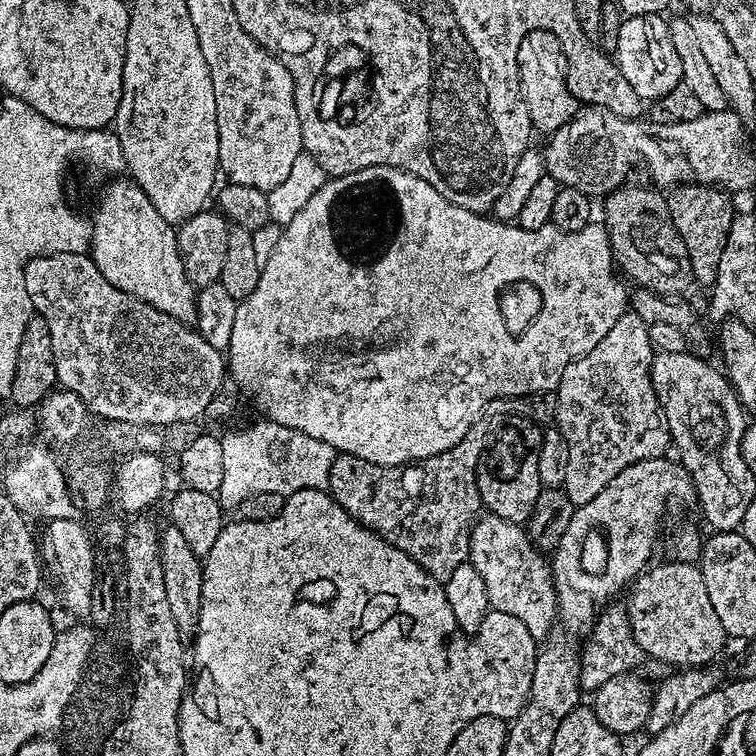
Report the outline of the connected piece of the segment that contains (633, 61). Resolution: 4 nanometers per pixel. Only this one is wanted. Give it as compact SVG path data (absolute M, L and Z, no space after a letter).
M663 15L627 17L618 30L614 59L622 70L622 78L634 86L634 94L638 94L645 102L662 98L662 94L670 94L670 90L674 90L674 86L684 79L682 62L678 58L678 50L674 50L668 20Z

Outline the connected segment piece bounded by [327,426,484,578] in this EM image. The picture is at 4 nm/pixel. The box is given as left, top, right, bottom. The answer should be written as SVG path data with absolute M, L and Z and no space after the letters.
M470 426L462 442L458 442L448 452L398 468L366 462L357 456L337 454L334 466L330 466L327 491L332 493L342 510L350 513L363 528L377 532L383 540L414 558L414 562L425 568L429 576L447 578L468 560L468 533L482 512L476 485L476 471L482 453L480 440L476 440L476 427Z

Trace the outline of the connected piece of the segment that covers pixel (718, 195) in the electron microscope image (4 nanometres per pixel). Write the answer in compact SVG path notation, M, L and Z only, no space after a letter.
M695 183L681 184L671 189L666 199L674 226L678 234L682 234L682 242L686 242L686 254L690 254L694 278L698 278L702 286L715 284L722 246L726 246L726 234L730 234L730 222L734 215L733 197L713 185Z

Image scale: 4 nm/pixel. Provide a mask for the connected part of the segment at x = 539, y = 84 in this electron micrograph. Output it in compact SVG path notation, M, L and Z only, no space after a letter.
M534 30L526 34L526 38L522 38L522 46L518 46L518 70L520 71L520 99L524 101L528 111L529 125L535 131L537 128L538 131L544 132L543 134L557 132L576 116L578 102L568 89L568 65L564 62L564 51L558 38L554 38L554 34L546 30Z

